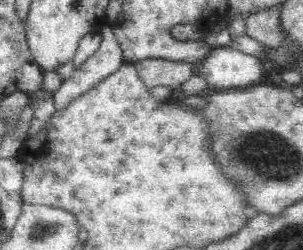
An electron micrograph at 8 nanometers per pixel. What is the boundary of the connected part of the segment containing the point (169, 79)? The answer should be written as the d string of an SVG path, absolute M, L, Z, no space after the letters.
M146 58L133 64L149 89L157 86L179 89L198 72L198 64L164 58Z

